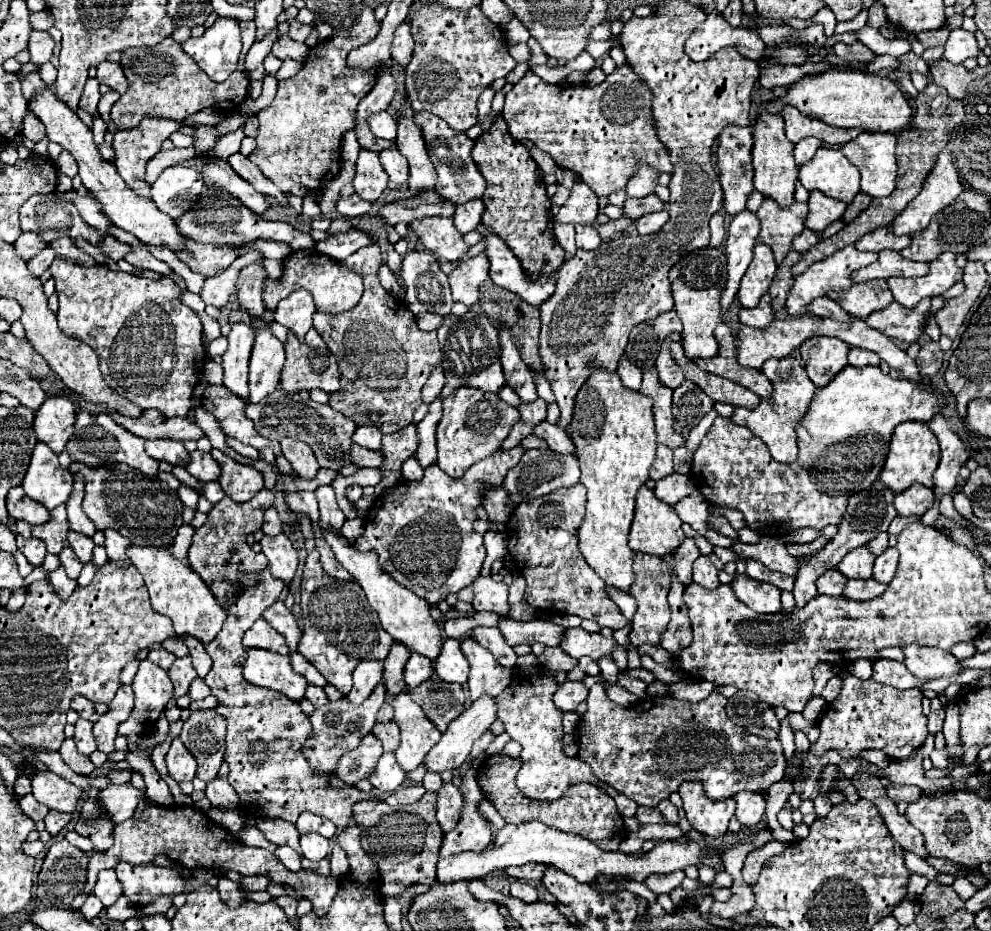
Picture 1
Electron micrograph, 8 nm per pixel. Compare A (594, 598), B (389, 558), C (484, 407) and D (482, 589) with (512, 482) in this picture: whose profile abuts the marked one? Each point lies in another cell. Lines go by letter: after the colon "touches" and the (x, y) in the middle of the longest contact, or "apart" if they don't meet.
A: touches (562, 487)
B: touches (512, 467)
C: apart
D: apart

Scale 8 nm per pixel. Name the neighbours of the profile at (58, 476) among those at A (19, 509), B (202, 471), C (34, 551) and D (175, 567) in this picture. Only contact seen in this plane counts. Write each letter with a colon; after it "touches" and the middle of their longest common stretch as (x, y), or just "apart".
A: touches (34, 499)
B: apart
C: apart
D: apart

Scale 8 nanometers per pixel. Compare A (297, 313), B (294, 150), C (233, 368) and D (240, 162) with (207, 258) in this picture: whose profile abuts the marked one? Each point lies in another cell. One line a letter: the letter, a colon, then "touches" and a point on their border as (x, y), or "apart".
A: apart
B: apart
C: apart
D: apart

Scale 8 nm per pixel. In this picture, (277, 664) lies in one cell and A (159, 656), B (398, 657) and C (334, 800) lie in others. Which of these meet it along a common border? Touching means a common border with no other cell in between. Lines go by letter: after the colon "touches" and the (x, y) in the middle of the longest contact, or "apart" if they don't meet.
A: apart
B: apart
C: touches (261, 685)

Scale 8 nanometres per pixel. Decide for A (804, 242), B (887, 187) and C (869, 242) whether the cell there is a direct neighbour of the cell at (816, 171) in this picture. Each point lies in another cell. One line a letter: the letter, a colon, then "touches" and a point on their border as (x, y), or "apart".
A: apart
B: touches (852, 165)
C: apart

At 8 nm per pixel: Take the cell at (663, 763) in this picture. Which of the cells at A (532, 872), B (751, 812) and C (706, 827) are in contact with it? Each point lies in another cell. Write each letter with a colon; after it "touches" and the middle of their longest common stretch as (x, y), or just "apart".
A: apart
B: touches (748, 791)
C: touches (704, 790)

